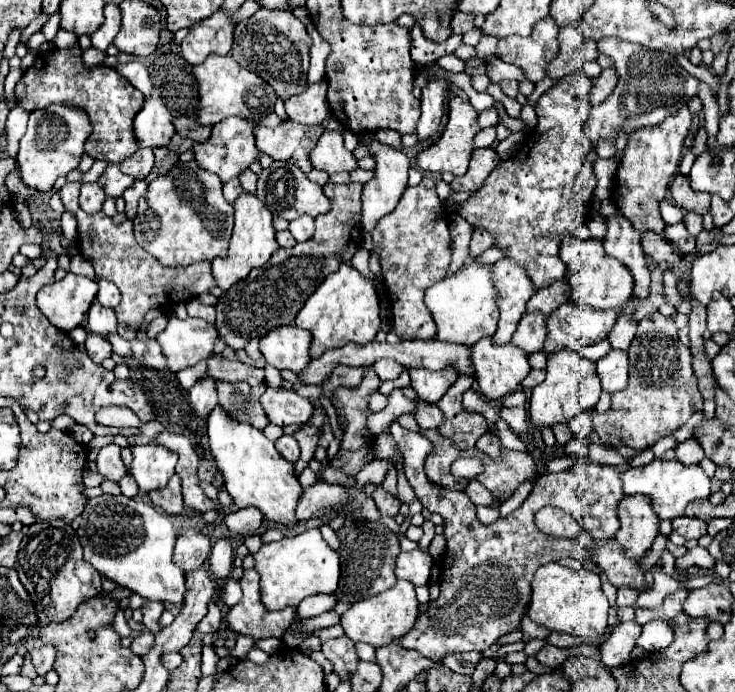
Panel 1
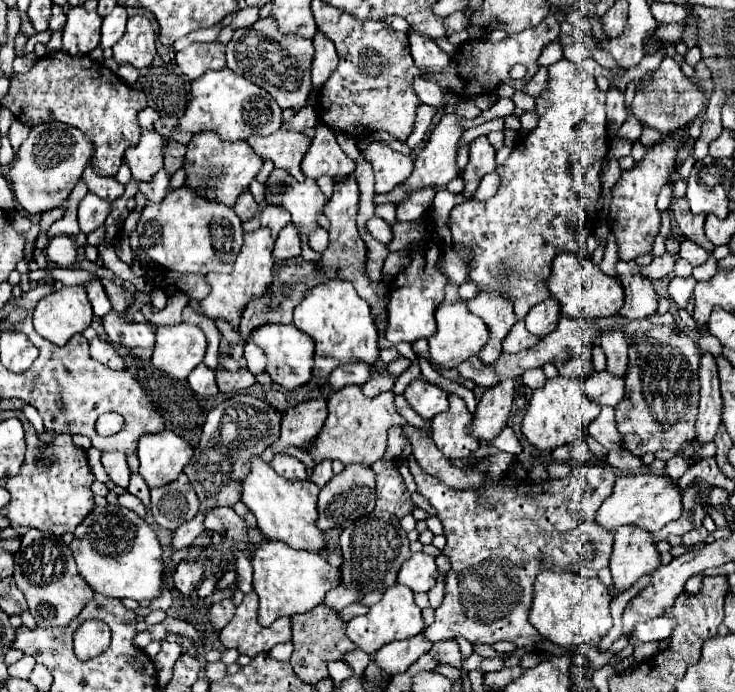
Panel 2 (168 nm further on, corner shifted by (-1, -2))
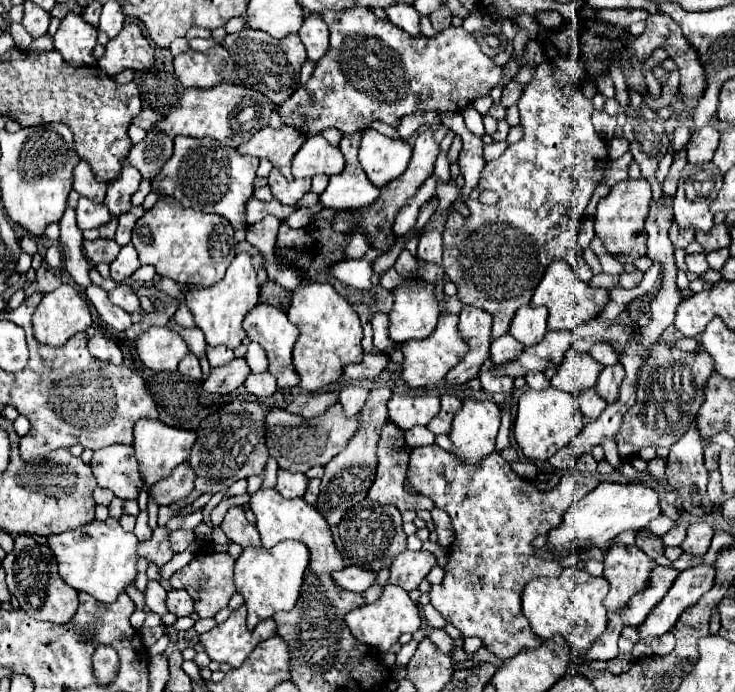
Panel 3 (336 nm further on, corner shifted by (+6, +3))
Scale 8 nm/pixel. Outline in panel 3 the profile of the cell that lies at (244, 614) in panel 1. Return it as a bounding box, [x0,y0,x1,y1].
[199,604,277,668]

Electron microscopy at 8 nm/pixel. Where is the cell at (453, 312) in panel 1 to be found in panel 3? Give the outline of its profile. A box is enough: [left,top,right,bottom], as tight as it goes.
[401,314,467,388]

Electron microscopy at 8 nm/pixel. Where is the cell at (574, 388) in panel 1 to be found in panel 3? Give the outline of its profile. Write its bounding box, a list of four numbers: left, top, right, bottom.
[513,386,585,460]

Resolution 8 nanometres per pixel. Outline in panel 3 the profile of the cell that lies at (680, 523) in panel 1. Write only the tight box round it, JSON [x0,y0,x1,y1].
[681,522,715,554]

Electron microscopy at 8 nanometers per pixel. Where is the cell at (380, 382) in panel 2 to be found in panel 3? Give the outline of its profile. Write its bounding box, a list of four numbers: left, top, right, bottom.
[339,386,369,416]

